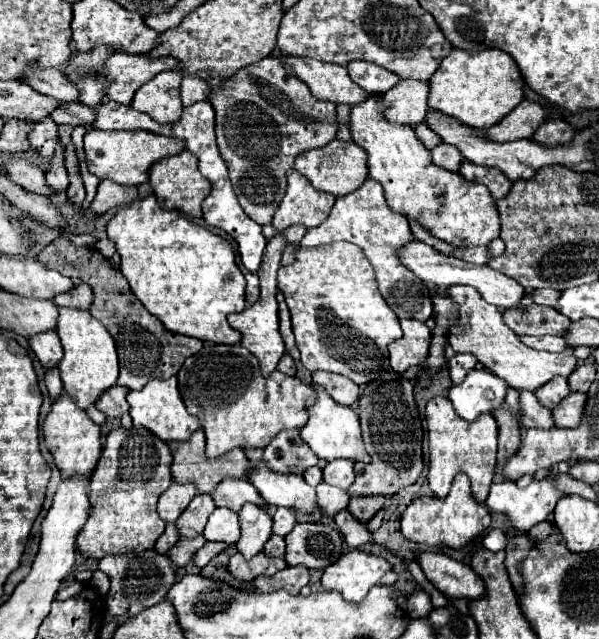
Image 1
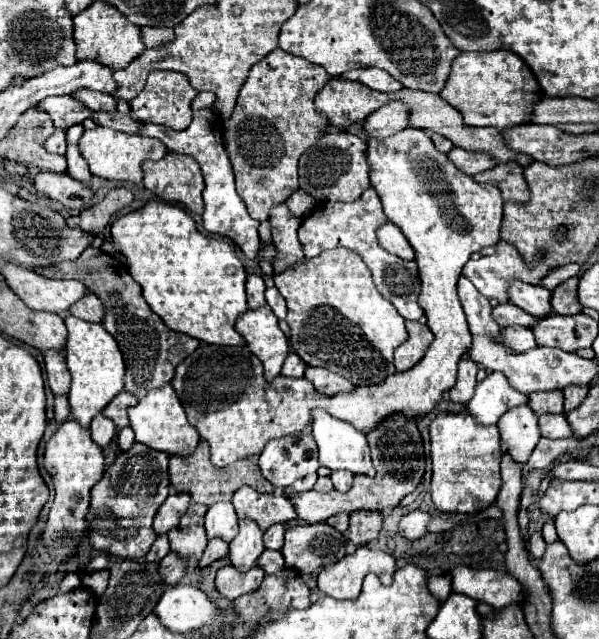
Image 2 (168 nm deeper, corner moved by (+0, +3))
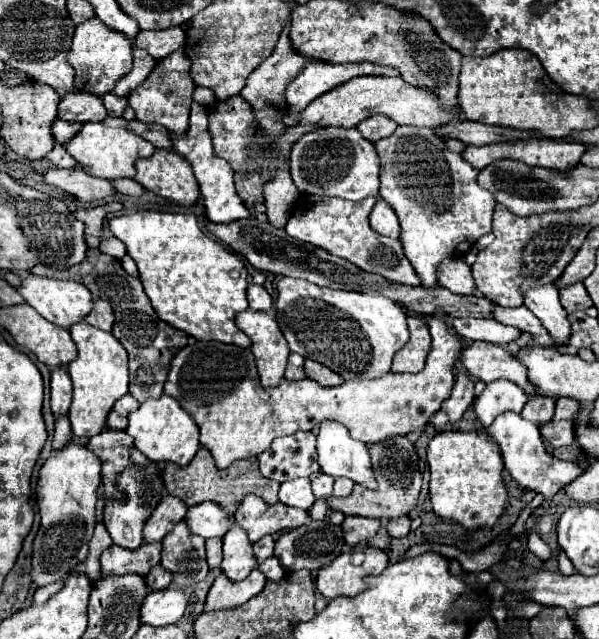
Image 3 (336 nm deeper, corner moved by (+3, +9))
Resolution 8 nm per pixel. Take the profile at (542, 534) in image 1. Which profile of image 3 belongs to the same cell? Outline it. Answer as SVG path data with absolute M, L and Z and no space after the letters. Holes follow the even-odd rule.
M531 532L531 534L529 534L529 550L531 550L535 556L539 556L541 560L549 560L549 558L553 556L551 548L539 538L537 532Z

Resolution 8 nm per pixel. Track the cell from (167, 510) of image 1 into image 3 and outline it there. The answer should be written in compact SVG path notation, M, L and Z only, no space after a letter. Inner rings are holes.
M169 494L163 496L159 506L153 510L149 520L145 522L143 540L147 544L161 542L173 530L173 526L185 518L185 512L187 512L187 506L179 498L173 498Z

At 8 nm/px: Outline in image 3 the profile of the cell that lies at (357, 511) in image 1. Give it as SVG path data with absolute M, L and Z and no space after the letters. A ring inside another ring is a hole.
M347 516L345 522L343 522L343 536L345 536L345 544L349 548L361 544L361 542L367 542L369 538L373 538L379 530L379 520L375 518L355 518L355 516Z

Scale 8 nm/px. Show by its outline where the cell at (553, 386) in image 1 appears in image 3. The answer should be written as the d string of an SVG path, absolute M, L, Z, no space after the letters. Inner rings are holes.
M535 396L535 398L529 398L529 402L521 410L521 416L529 422L535 422L537 426L543 426L549 420L553 420L553 410L555 410L555 400L553 398Z

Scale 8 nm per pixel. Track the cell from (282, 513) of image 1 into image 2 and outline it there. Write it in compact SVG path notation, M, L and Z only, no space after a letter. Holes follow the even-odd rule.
M282 522L272 524L272 526L264 532L264 544L266 544L266 548L280 550L282 544L284 544L284 532L286 532L286 528L284 528Z

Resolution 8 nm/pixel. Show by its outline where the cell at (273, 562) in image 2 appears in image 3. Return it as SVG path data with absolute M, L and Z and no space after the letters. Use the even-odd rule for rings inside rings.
M275 556L269 558L269 560L265 560L263 564L259 564L259 570L261 570L261 572L267 576L267 580L271 580L271 582L283 580L283 576L285 576L285 570L283 570L283 566L279 564L279 560L275 560Z

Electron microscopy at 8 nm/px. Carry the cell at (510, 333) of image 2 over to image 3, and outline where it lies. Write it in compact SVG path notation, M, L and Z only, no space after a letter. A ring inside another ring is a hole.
M453 318L453 330L467 340L485 340L499 346L509 346L517 340L521 330L499 324L493 318Z

